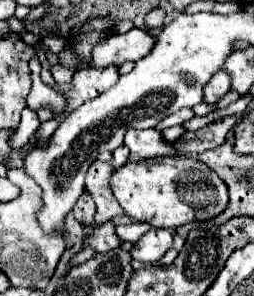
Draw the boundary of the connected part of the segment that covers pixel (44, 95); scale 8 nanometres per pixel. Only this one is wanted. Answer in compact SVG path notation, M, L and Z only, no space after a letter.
M34 58L32 62L34 66L30 66L30 76L32 76L32 90L28 94L28 108L38 110L42 104L46 104L46 108L54 108L56 114L62 112L62 96L58 96L54 90L46 88L46 84L40 80L40 60Z

